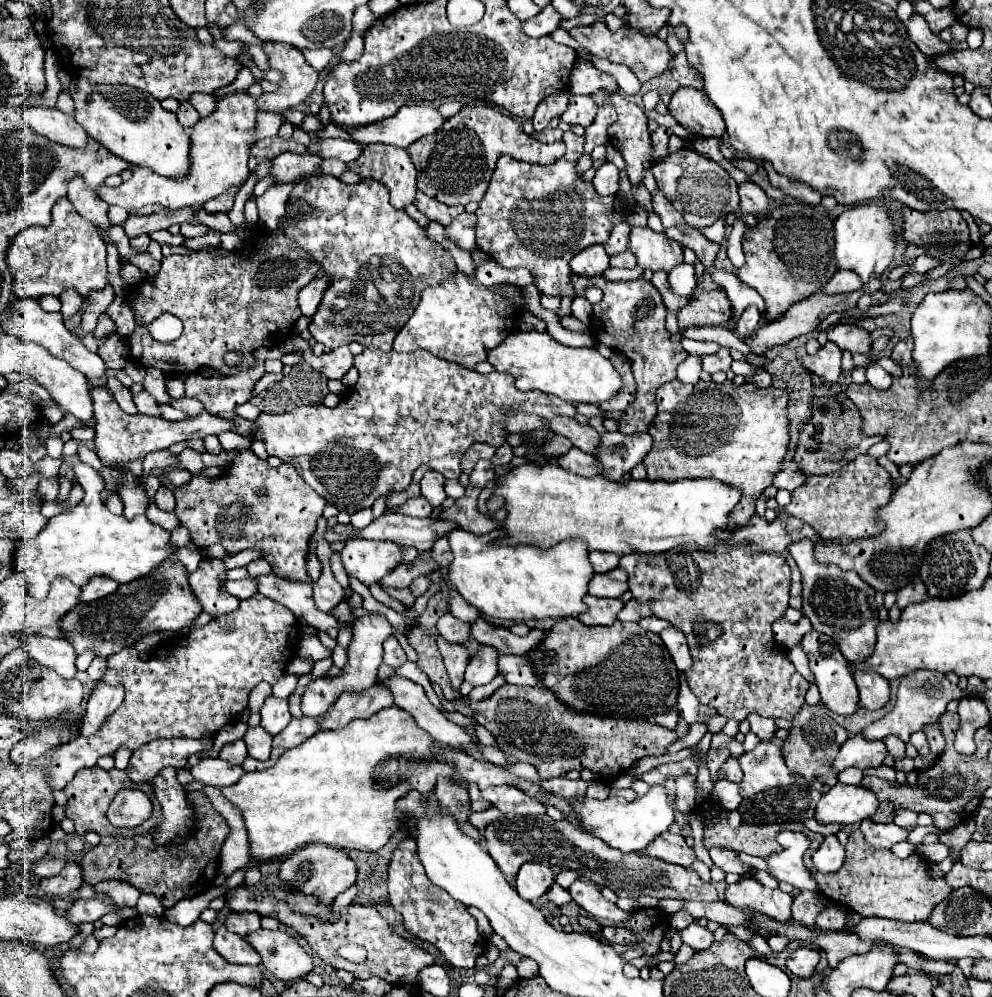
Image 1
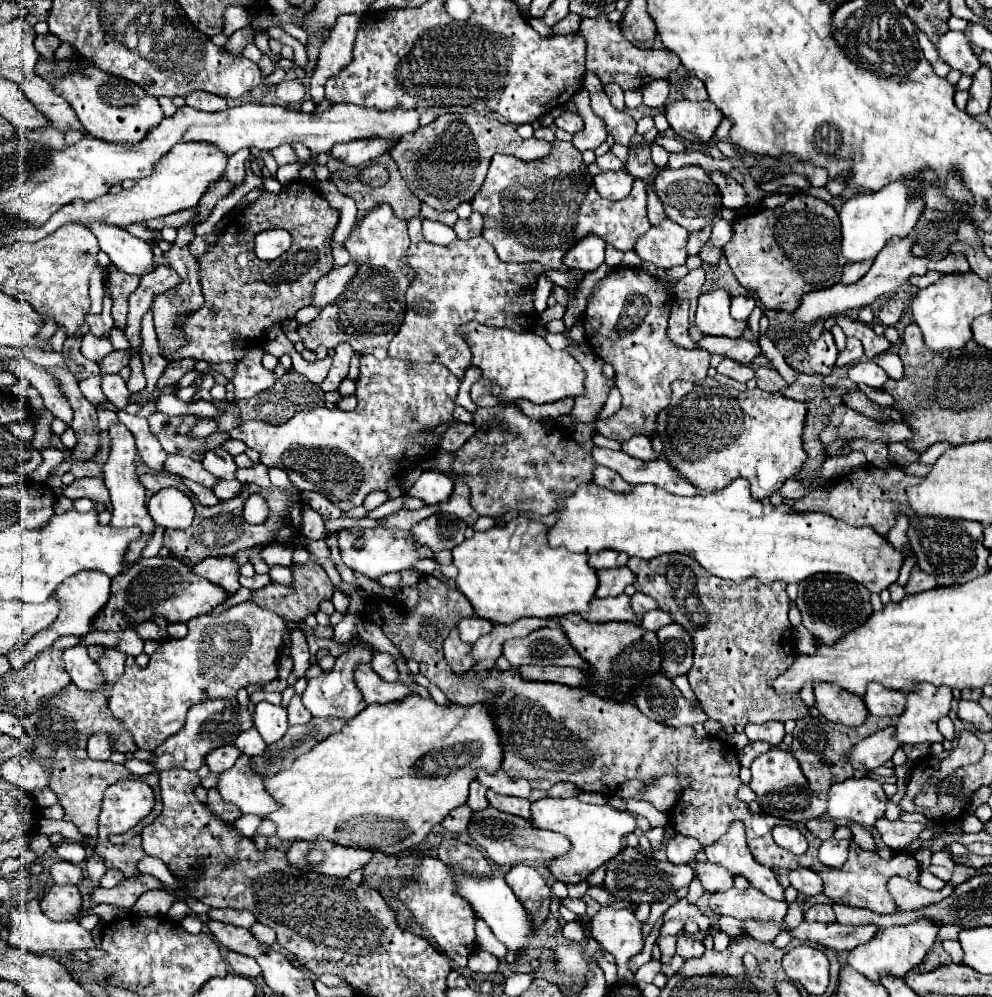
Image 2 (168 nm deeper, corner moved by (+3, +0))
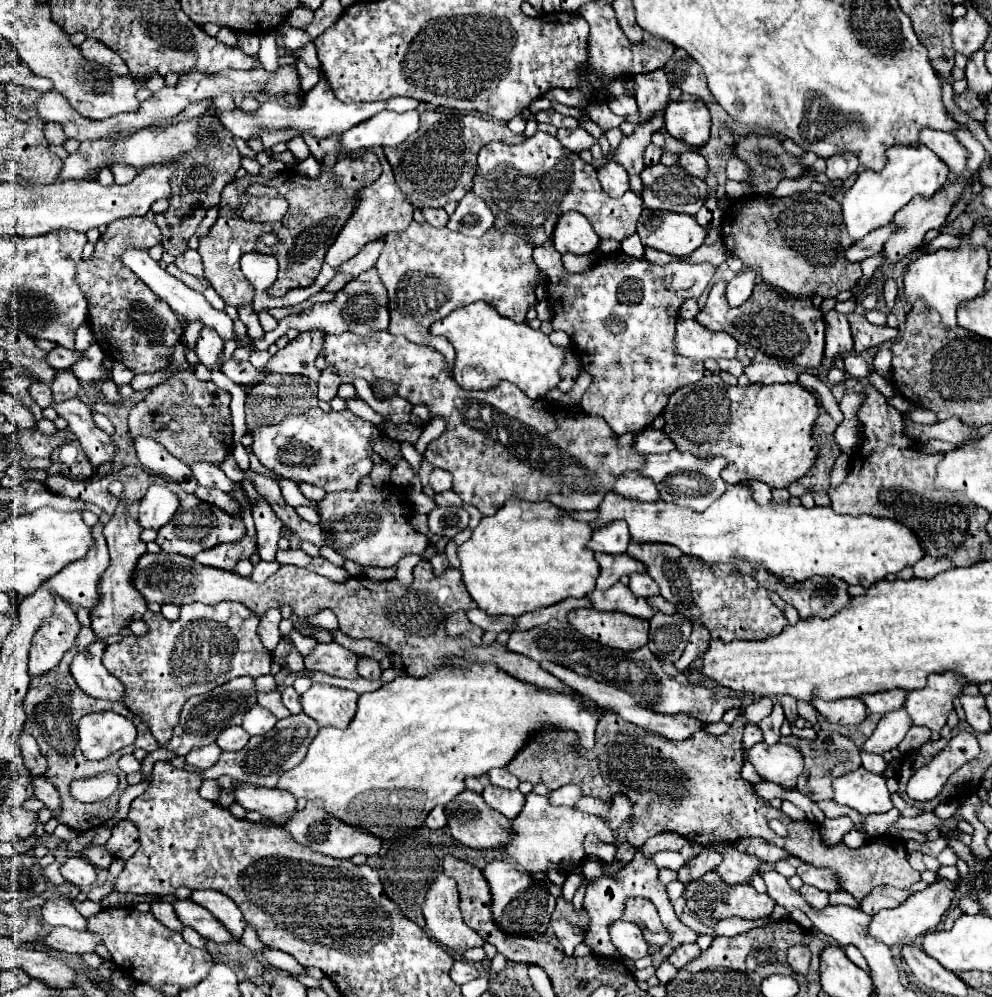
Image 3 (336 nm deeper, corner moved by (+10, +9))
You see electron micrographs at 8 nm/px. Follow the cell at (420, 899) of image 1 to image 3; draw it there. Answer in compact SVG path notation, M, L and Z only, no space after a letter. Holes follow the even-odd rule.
M438 872L438 878L428 888L426 898L424 898L424 906L422 906L422 914L426 918L426 928L430 930L430 934L442 946L450 948L458 956L462 956L472 946L482 946L484 944L484 940L480 940L480 936L476 936L476 932L472 932L472 928L468 928L464 924L462 914L460 914L460 906L458 906L458 888L456 888L456 882L452 878L448 878L444 872Z

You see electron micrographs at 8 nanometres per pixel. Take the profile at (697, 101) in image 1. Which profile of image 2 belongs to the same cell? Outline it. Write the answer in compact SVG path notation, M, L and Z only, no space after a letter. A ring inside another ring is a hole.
M675 101L667 105L665 117L677 137L691 143L707 143L717 125L723 119L723 113L711 101Z

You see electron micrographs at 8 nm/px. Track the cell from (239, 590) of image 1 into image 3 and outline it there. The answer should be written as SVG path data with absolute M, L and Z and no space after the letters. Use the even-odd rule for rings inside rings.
M258 562L248 578L252 578L254 582L264 582L264 580L266 580L268 576L272 576L278 568L280 568L278 562Z

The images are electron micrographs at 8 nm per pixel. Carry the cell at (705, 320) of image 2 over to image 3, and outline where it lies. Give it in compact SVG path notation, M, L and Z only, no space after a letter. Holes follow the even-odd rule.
M716 282L710 292L704 308L698 312L696 320L712 332L728 332L740 344L754 344L766 356L780 360L792 360L800 368L818 368L824 358L824 318L820 308L812 306L810 298L784 298L766 284L756 284L752 296L746 304L732 308L724 298L726 284Z

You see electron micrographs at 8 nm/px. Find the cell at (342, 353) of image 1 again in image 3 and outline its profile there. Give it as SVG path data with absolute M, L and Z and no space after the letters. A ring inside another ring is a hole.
M332 364L324 366L320 380L318 380L318 398L320 400L332 400L336 396L336 390L340 386L340 376L336 376L336 368Z

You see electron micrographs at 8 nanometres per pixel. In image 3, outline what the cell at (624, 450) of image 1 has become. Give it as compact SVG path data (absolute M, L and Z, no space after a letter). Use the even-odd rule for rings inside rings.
M652 428L636 434L632 448L636 448L636 452L640 452L644 456L646 454L662 454L662 452L674 450L672 440L668 436L664 436L662 430L652 430Z

